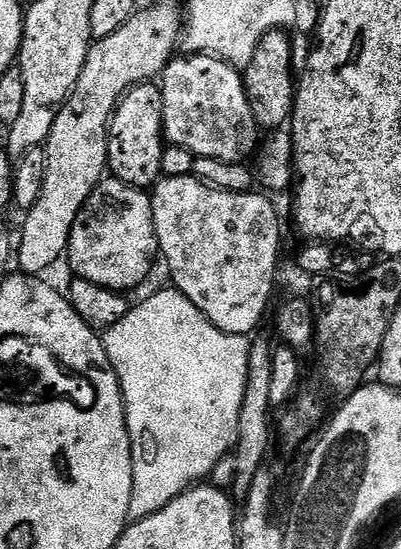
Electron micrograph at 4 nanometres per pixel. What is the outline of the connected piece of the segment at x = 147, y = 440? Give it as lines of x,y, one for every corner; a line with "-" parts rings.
166,286
162,292
146,298
142,304
134,303
115,326
105,329
103,333
105,353
121,383
121,393
125,399
125,421
129,427
129,437
133,443
133,493
131,494
131,510
129,520
140,522
151,514
155,514
163,506
170,504
176,496
181,496
188,488
200,485
204,476
209,476
217,468
221,459
230,455
237,442
239,430
239,410
243,410
243,394
247,390
247,364
249,362
249,336
236,336
219,330
187,297
176,288

